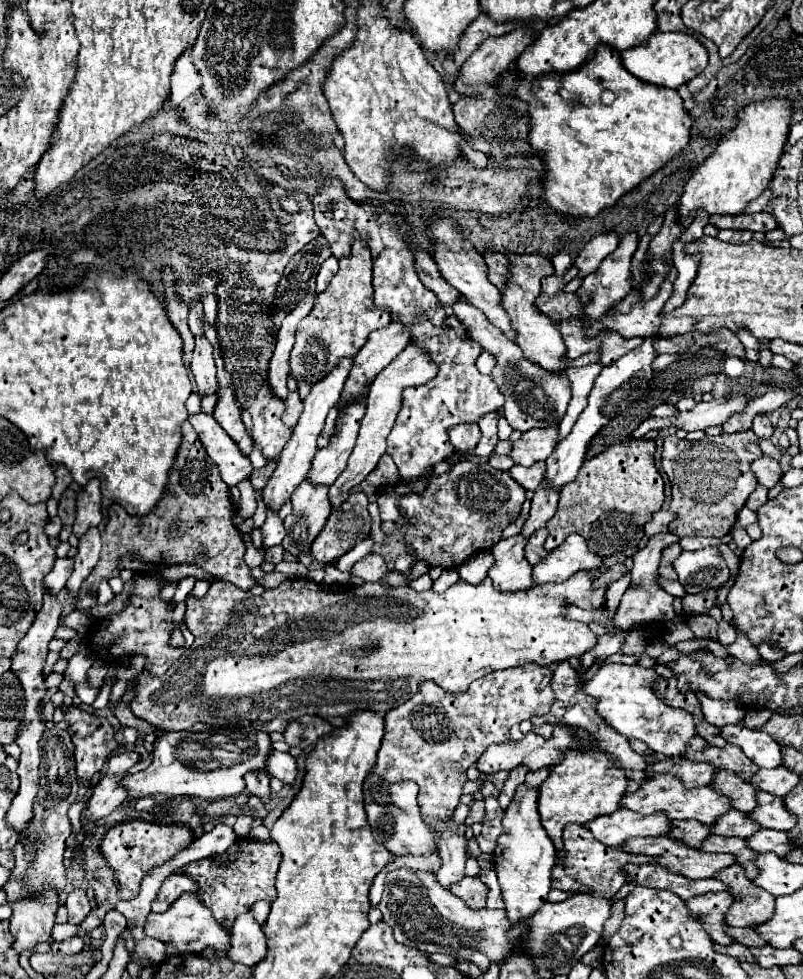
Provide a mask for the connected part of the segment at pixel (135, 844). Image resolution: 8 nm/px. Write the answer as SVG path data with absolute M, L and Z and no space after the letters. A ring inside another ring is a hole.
M125 821L107 831L101 843L101 853L107 859L109 867L115 871L117 879L117 897L119 899L135 899L139 895L139 887L143 877L153 869L175 857L179 851L189 847L193 841L191 829L185 825L155 825L147 821Z

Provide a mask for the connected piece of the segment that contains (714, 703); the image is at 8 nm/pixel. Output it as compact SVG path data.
M697 693L697 699L701 703L701 711L703 711L705 719L715 727L741 723L745 717L745 709L733 701L709 699L705 693Z

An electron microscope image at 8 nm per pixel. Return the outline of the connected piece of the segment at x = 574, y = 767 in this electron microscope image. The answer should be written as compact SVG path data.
M567 749L563 761L551 767L551 775L539 785L541 825L551 841L563 841L563 827L569 823L585 825L587 821L619 809L619 799L627 789L625 771L619 769L607 751Z

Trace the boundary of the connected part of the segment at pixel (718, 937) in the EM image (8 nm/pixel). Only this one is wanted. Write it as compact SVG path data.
M725 891L725 893L697 895L693 899L687 899L685 905L689 913L703 923L703 929L709 933L713 943L719 943L719 945L731 943L731 939L727 939L725 935L725 923L723 923L723 915L731 905L731 893Z

